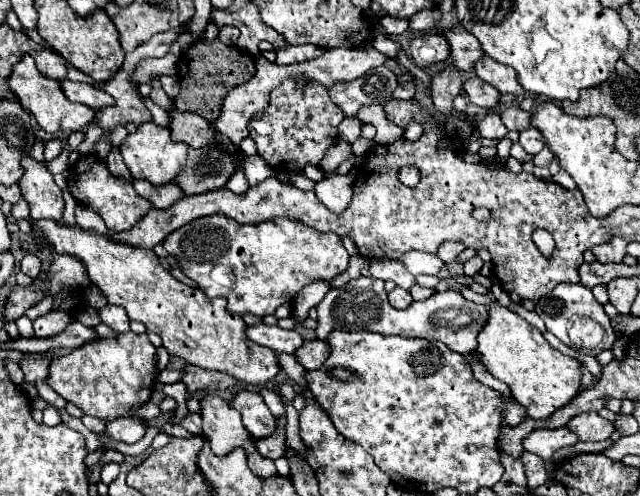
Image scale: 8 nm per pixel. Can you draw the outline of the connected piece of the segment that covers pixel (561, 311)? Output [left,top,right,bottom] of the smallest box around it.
[536,282,618,356]

